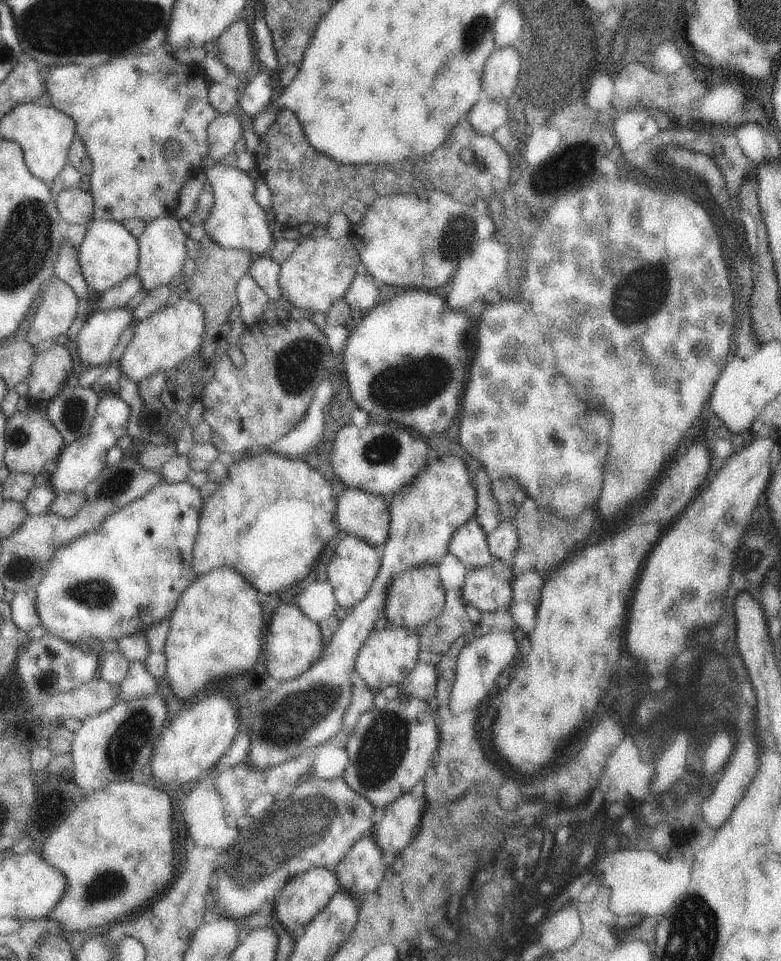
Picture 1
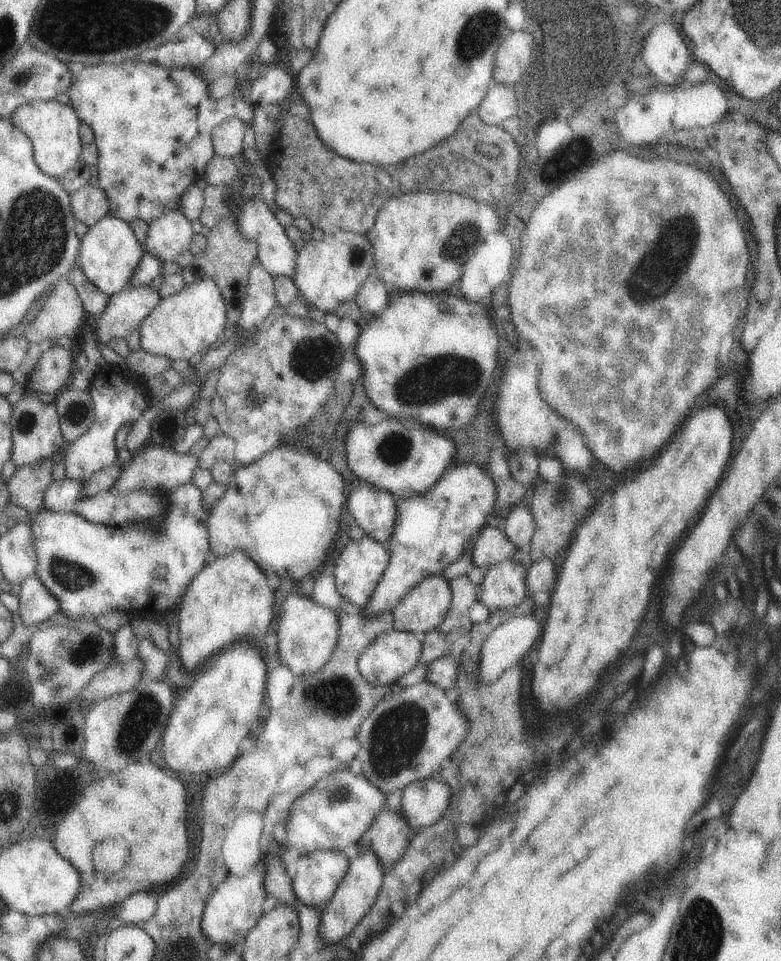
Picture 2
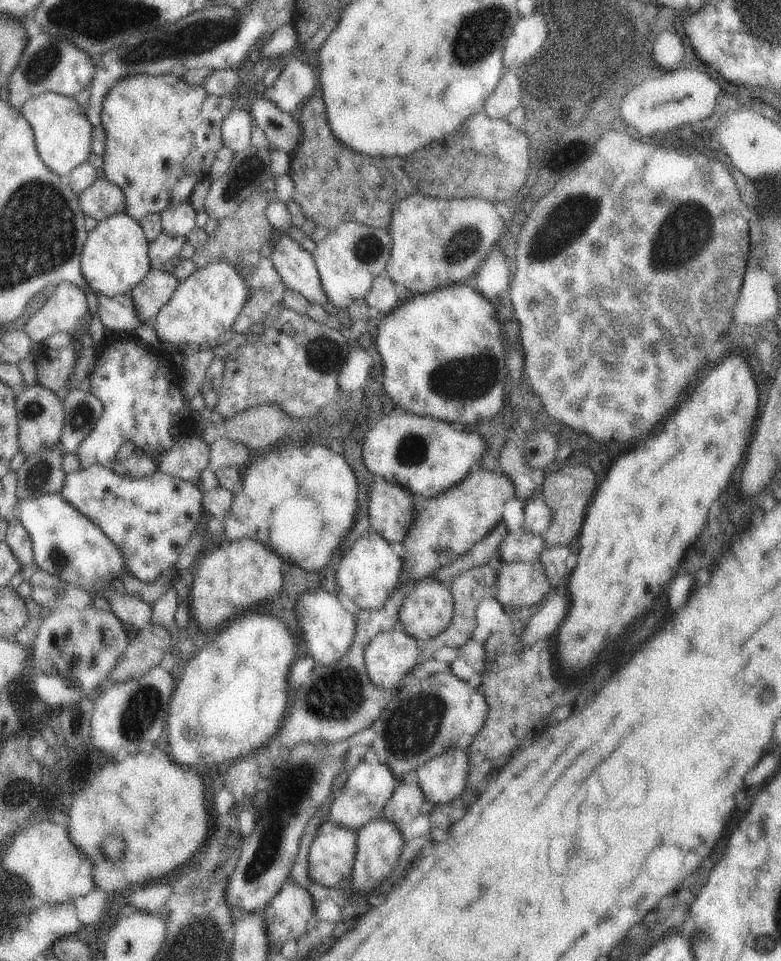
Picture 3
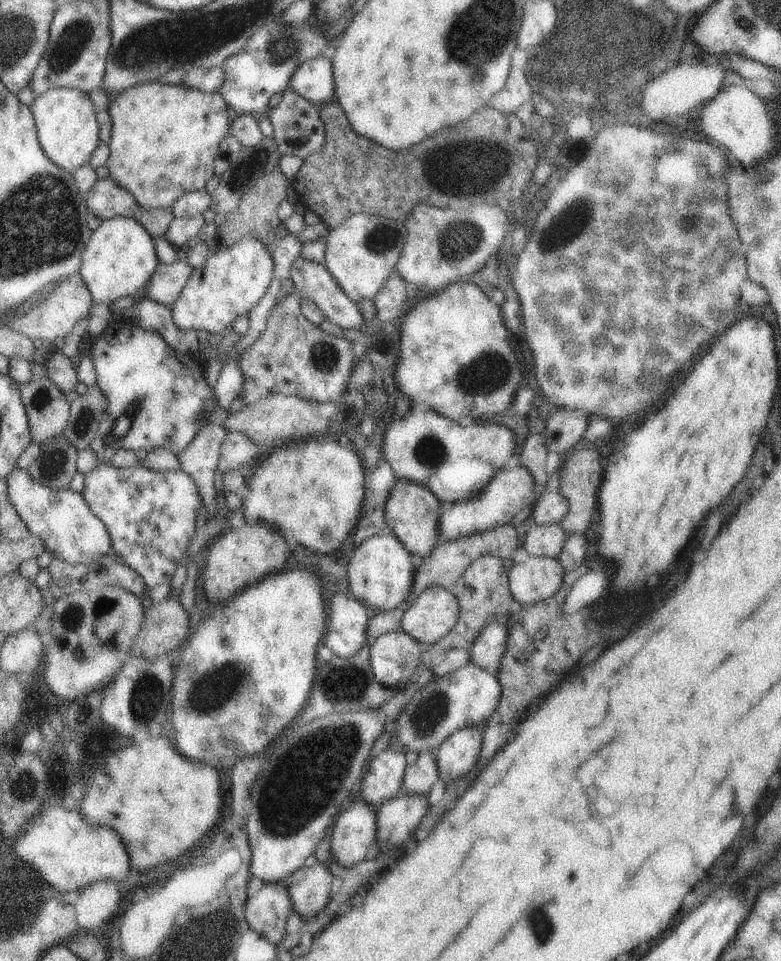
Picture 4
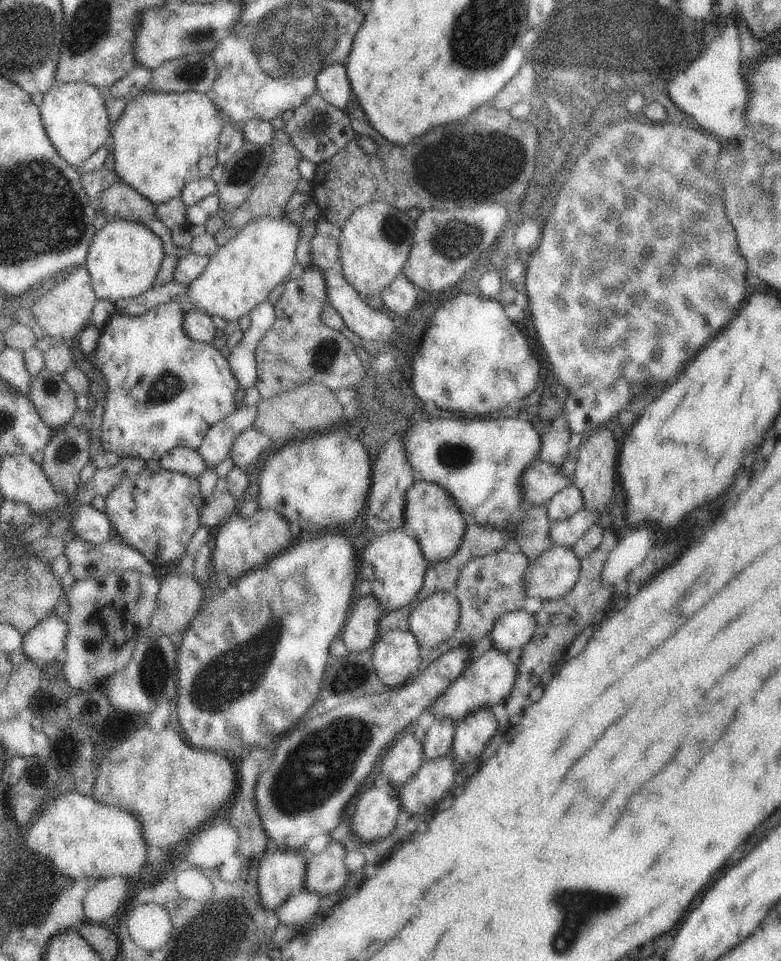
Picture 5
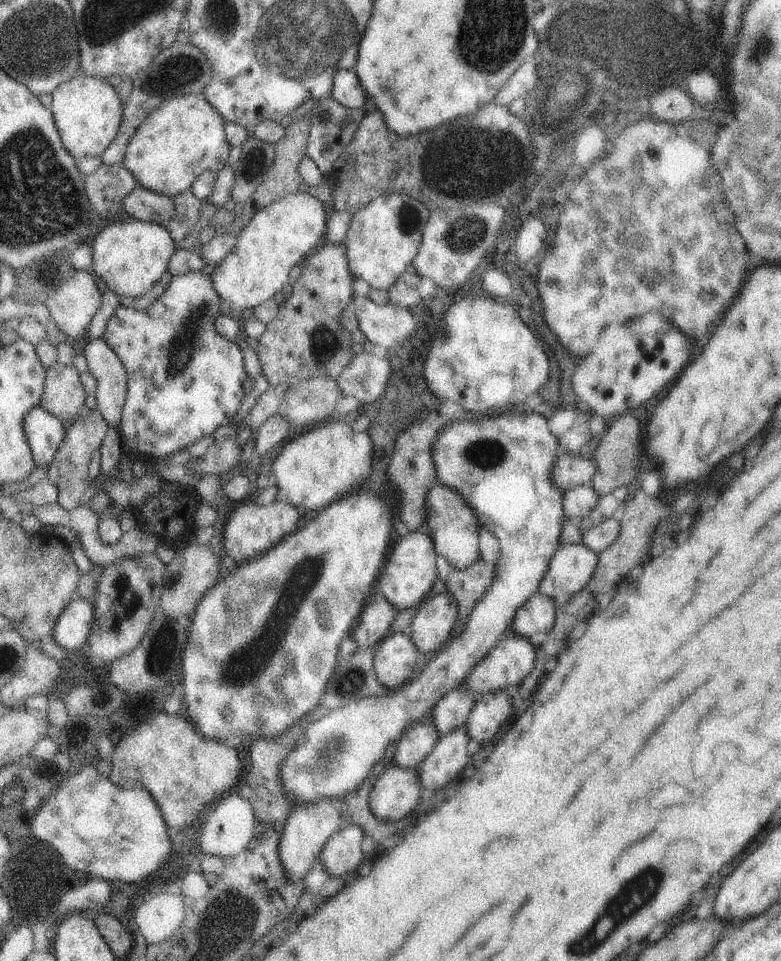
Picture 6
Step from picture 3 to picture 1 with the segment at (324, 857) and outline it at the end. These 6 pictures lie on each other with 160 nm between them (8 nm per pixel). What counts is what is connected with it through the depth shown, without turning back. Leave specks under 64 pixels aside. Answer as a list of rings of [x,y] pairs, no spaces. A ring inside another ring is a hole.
[[[313,866],[288,881],[288,884],[285,884],[285,887],[281,889],[275,900],[274,916],[284,926],[283,930],[292,935],[294,932],[306,928],[306,925],[326,908],[338,889],[339,882],[331,870]]]

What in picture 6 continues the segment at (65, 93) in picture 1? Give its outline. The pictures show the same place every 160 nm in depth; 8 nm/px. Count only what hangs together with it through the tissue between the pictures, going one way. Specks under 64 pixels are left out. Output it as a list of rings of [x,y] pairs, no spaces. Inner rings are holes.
[[[204,93],[180,96],[160,103],[142,121],[128,141],[122,164],[135,176],[138,185],[155,193],[175,197],[191,188],[203,172],[220,172],[225,167],[231,146],[225,137],[225,118],[206,100]]]

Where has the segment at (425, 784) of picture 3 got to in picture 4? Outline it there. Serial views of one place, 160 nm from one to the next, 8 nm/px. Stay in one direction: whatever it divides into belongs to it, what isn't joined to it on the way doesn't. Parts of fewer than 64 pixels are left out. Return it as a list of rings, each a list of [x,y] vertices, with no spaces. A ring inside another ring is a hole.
[[[487,722],[472,724],[452,734],[438,749],[438,772],[442,782],[451,784],[468,774],[478,760]]]

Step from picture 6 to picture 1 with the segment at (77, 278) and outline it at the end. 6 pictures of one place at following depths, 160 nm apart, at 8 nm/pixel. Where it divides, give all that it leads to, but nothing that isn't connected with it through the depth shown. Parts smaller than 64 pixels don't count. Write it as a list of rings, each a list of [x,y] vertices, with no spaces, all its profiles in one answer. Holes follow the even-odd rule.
[[[52,276],[44,287],[44,296],[36,318],[30,324],[27,341],[36,347],[48,342],[54,343],[62,334],[66,335],[76,318],[78,300],[79,296],[69,284]]]

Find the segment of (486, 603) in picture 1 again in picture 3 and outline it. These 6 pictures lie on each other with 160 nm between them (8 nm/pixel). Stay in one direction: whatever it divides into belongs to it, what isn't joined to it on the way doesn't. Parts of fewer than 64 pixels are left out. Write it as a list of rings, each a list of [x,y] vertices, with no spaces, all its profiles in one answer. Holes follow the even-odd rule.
[[[539,558],[530,562],[514,561],[498,569],[495,599],[507,611],[510,606],[536,609],[552,586]]]

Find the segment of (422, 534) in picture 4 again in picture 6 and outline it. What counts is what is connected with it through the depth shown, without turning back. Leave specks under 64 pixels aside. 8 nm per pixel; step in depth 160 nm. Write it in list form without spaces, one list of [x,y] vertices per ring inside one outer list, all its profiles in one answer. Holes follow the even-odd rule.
[[[440,482],[429,488],[425,496],[425,523],[437,556],[444,556],[454,569],[468,568],[480,558],[478,532],[481,526],[475,512],[454,489]]]

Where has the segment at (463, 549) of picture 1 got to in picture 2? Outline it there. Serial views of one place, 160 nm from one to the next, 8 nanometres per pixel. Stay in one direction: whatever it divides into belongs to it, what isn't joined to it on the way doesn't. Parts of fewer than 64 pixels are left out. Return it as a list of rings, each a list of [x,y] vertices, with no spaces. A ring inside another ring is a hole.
[[[486,524],[471,541],[471,560],[476,566],[487,568],[508,560],[518,549],[506,539],[502,527]]]

